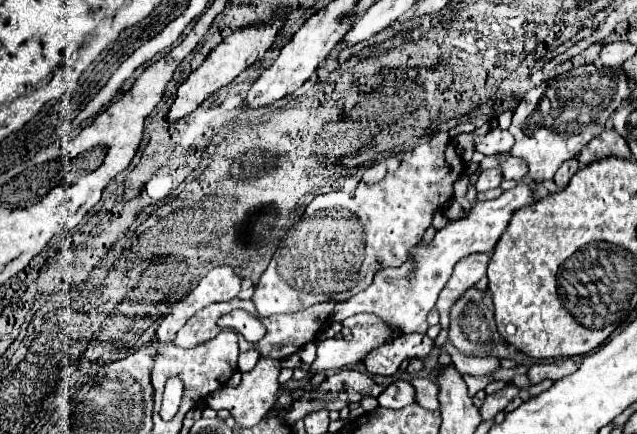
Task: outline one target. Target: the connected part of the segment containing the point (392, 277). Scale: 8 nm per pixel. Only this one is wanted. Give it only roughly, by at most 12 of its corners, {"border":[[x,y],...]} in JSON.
{"border":[[527,181],[419,243],[401,267],[335,305],[331,321],[367,311],[425,333],[455,263],[493,251],[517,209]]}

